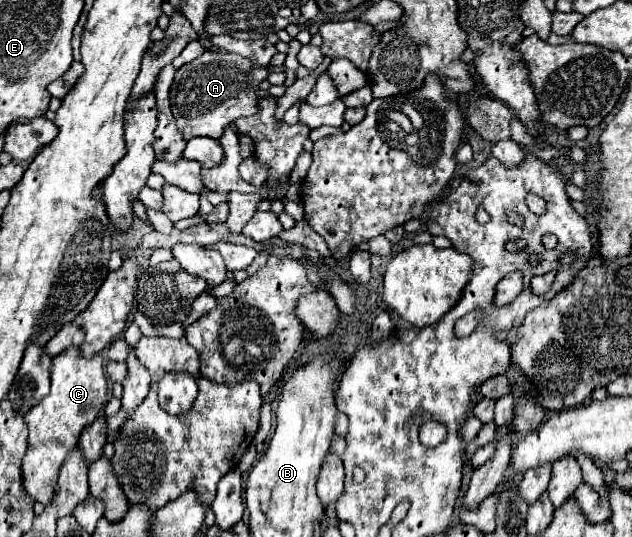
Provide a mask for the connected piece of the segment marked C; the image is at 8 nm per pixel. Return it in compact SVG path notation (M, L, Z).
M70 347L68 351L52 359L50 381L52 385L48 397L44 397L24 417L30 437L28 437L28 451L22 459L22 483L28 495L42 505L48 505L52 501L60 465L64 463L66 455L78 445L82 429L94 423L98 413L108 403L104 361L100 355L92 359L84 359L78 347Z

